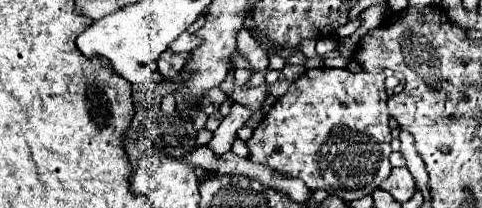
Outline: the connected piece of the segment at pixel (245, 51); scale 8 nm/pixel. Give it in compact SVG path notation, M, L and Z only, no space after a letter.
M239 30L237 32L237 48L239 52L253 64L255 72L265 72L269 66L269 56L265 52L265 48L261 46L261 42L257 38L253 38L247 30Z

